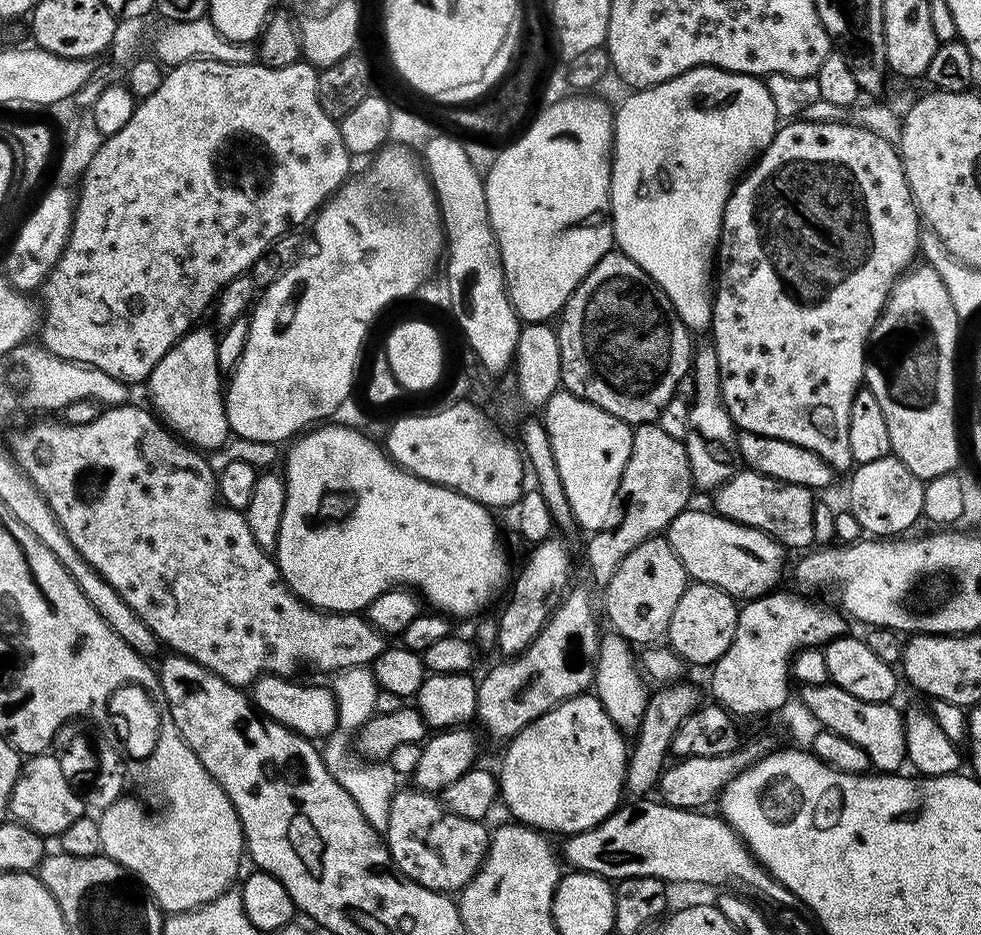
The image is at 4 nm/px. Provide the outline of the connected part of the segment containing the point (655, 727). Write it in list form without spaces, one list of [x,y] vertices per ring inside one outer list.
[[[677,683],[675,686],[662,686],[658,692],[653,691],[648,698],[648,705],[645,713],[642,714],[642,720],[638,731],[635,733],[636,749],[631,749],[628,763],[626,765],[626,788],[631,795],[636,798],[644,798],[649,795],[648,792],[657,787],[660,783],[660,774],[666,767],[664,755],[669,755],[672,739],[682,726],[682,722],[691,712],[695,712],[702,703],[700,692],[692,684]]]

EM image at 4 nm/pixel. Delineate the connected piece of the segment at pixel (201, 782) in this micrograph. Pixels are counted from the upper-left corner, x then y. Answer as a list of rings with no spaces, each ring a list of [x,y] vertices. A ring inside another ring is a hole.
[[[170,723],[166,738],[159,738],[159,744],[157,756],[148,757],[142,764],[145,778],[160,787],[152,806],[153,816],[148,816],[147,810],[133,800],[130,794],[123,794],[116,798],[114,810],[108,808],[101,811],[98,819],[102,830],[103,855],[121,864],[125,872],[135,877],[144,891],[155,900],[161,912],[175,914],[200,908],[229,891],[233,887],[232,879],[241,875],[240,859],[245,859],[246,845],[244,828],[240,825],[240,819],[226,790],[222,790],[222,786],[208,773],[206,766],[198,762],[194,750],[190,750],[181,736],[170,740]]]

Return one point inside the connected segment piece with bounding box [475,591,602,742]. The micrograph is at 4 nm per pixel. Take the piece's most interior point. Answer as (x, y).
(559, 663)

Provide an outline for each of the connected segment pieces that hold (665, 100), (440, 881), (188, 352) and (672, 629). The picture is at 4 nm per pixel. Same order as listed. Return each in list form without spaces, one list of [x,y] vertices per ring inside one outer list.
[[[701,66],[691,68],[688,72],[683,72],[681,76],[675,76],[669,80],[664,80],[660,84],[655,84],[649,88],[641,88],[632,90],[627,93],[629,96],[617,107],[614,112],[614,127],[612,129],[612,199],[610,201],[610,223],[612,226],[612,234],[614,244],[624,255],[629,256],[638,266],[642,266],[642,270],[652,279],[653,285],[661,288],[666,294],[666,298],[670,298],[670,302],[674,306],[674,310],[678,314],[678,318],[682,318],[682,322],[688,328],[689,332],[699,334],[699,332],[707,333],[712,327],[712,298],[714,295],[714,257],[718,247],[720,238],[720,227],[722,226],[722,218],[724,217],[724,207],[726,202],[732,196],[732,190],[736,187],[738,181],[745,175],[746,169],[759,157],[764,149],[770,146],[770,142],[776,137],[776,129],[778,127],[778,117],[774,110],[774,98],[770,98],[770,90],[767,83],[761,77],[747,76],[744,72],[726,72],[722,68],[713,68],[711,66]]]
[[[415,786],[407,787],[397,790],[390,802],[386,843],[391,863],[394,865],[395,871],[405,880],[418,882],[418,886],[426,886],[426,890],[445,894],[459,893],[460,889],[468,885],[470,878],[474,878],[474,874],[478,874],[478,870],[482,866],[488,849],[490,828],[487,828],[487,823],[454,814],[449,808],[444,807],[443,803],[431,792],[422,792]]]
[[[193,327],[154,366],[146,387],[155,415],[181,440],[205,453],[220,448],[230,438],[228,415],[224,405],[225,385],[220,384],[217,337],[208,328]]]
[[[689,583],[688,589],[678,598],[678,607],[670,618],[670,626],[666,633],[667,647],[671,648],[685,665],[715,664],[726,650],[730,650],[730,642],[734,642],[734,626],[738,626],[740,608],[729,592],[724,592],[713,584]]]

